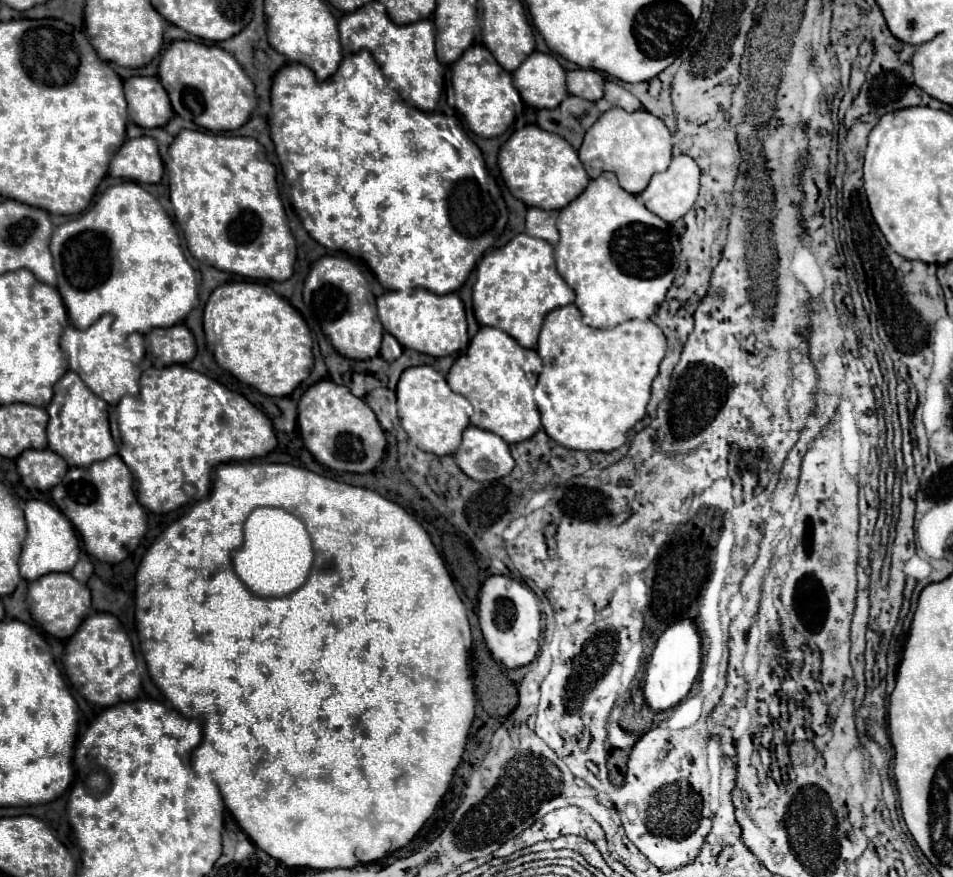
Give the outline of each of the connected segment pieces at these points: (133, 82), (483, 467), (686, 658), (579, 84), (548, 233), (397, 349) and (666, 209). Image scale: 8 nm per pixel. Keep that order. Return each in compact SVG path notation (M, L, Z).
M130 77L124 81L128 117L140 127L164 127L174 111L158 77Z
M474 425L462 433L462 443L454 453L458 467L474 481L494 481L506 477L514 469L514 457L508 443Z
M684 617L672 623L662 633L662 637L658 639L650 655L648 669L646 669L646 681L644 681L646 703L654 711L664 711L680 703L692 689L696 677L700 675L700 665L702 665L702 637L700 637L698 625L694 623L694 619Z
M576 69L568 73L568 93L578 95L586 101L602 99L604 77L594 69Z
M532 207L528 209L526 215L526 233L530 237L538 237L548 241L550 245L556 245L558 243L556 221L558 221L558 211L542 211L538 207Z
M384 333L384 341L382 341L382 349L380 349L380 355L386 359L386 361L394 361L402 355L402 345L390 335L390 333Z
M678 155L678 157L672 159L672 163L670 163L670 167L666 171L656 173L650 179L648 187L640 193L640 197L642 197L644 205L646 205L646 209L656 213L666 223L674 223L692 209L692 205L694 205L694 201L698 197L698 189L700 189L700 167L696 165L696 161L692 157Z

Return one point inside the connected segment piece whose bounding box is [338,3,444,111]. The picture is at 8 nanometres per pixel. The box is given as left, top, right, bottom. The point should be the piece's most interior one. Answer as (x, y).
(406, 54)

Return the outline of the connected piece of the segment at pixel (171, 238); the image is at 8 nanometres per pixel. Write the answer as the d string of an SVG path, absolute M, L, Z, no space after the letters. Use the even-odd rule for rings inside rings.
M132 181L108 187L88 211L56 227L50 241L50 253L58 273L58 291L70 323L76 329L86 329L102 315L112 315L116 321L124 321L124 333L148 333L154 327L182 323L198 303L198 283L180 244L177 227L154 195Z

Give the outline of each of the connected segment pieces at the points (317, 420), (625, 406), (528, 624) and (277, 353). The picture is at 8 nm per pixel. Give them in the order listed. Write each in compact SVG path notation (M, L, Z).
M322 379L318 383L314 383L300 399L298 403L298 429L300 435L304 439L304 445L308 447L308 451L326 467L336 469L336 471L350 471L350 473L366 473L370 469L374 469L386 449L386 435L384 429L380 427L374 411L366 405L364 399L354 397L350 393L348 387L344 385L336 385L330 379Z
M576 305L552 309L538 339L544 369L532 391L544 431L568 449L618 449L634 423L646 415L650 385L664 353L666 337L652 321L624 321L612 329L592 329L582 323Z
M492 575L484 581L480 589L478 599L478 619L480 629L484 635L484 641L496 661L506 665L508 669L518 669L522 665L528 665L540 645L540 599L536 593L520 583L518 579L512 579L508 575Z
M232 281L210 295L203 329L216 363L270 397L288 397L312 371L312 335L302 315L264 283Z

